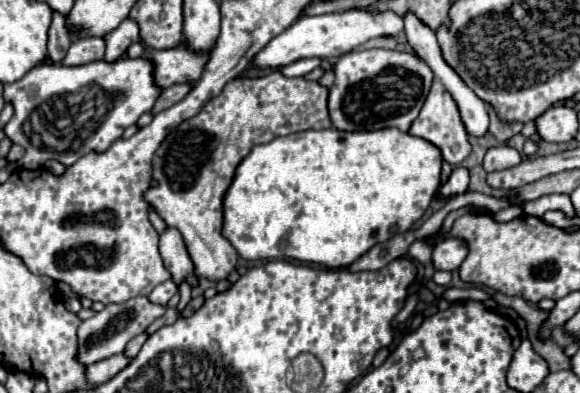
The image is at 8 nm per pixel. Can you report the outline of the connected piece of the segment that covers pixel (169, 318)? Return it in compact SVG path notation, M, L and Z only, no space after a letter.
M167 308L167 312L165 312L161 318L157 318L157 320L155 320L155 322L153 322L145 332L147 332L147 334L153 334L153 332L155 332L155 330L159 330L161 326L165 326L165 324L173 324L175 320L177 320L177 316L175 316L173 308Z

